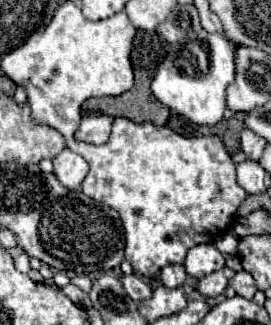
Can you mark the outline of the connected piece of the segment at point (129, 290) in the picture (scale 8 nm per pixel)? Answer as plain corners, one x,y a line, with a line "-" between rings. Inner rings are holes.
136,274
124,276
124,278
122,278
122,284
124,284
126,294
128,294
132,300
136,300
136,302
146,300
146,298
150,298
150,294
152,294
150,284
146,284
146,282
144,282
140,276
136,276

